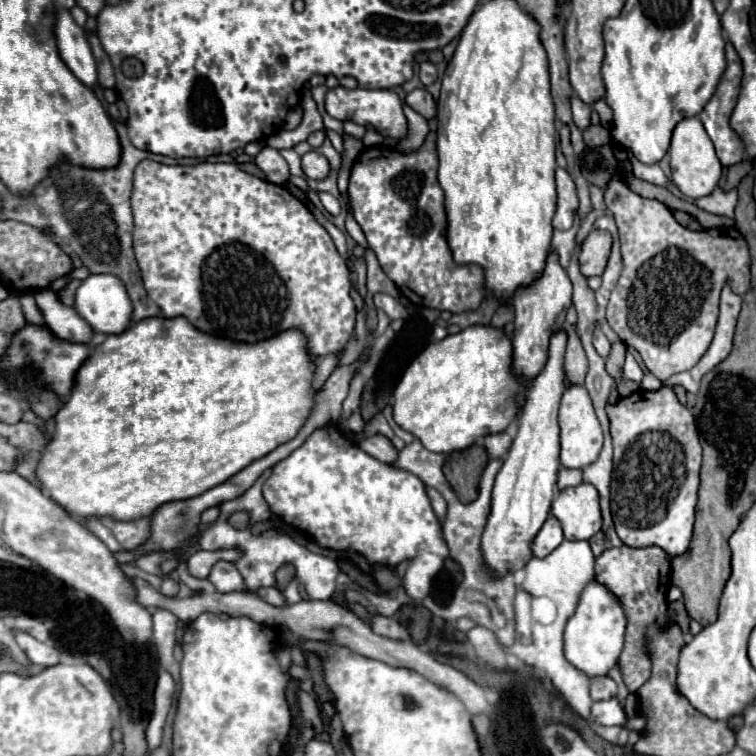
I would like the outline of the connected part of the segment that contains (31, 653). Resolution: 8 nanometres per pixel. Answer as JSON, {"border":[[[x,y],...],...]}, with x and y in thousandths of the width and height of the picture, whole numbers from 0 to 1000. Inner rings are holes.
{"border":[[[20,837],[22,853],[36,864],[41,880],[54,880],[57,885],[75,880],[79,873],[81,861],[77,856],[65,856],[49,845],[44,845],[36,837]]]}

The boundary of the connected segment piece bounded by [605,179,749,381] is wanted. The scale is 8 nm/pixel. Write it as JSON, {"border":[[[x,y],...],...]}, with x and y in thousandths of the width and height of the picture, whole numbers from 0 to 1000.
{"border":[[[819,237],[806,239],[800,250],[800,271],[813,287],[819,303],[821,343],[824,343],[819,372],[803,403],[803,425],[827,456],[843,462],[856,488],[869,501],[882,504],[888,496],[914,488],[925,478],[925,470],[935,464],[948,427],[951,388],[954,380],[962,374],[962,369],[970,372],[970,382],[978,390],[983,390],[991,382],[988,319],[972,300],[970,300],[970,313],[956,303],[911,306],[893,292],[882,271],[877,271],[869,263],[856,263],[837,255]]]}

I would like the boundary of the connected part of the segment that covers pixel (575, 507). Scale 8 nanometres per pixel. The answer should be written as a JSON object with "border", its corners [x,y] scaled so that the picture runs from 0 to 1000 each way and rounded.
{"border":[[[779,639],[745,647],[731,668],[729,679],[745,697],[747,713],[782,713],[795,700],[792,652]]]}

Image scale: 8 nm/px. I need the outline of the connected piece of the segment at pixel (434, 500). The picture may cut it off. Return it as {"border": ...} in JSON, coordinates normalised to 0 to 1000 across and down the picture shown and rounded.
{"border":[[[573,644],[565,647],[565,655],[567,655],[567,660],[570,660],[570,668],[573,668],[573,676],[575,676],[581,692],[586,694],[589,681],[591,681],[591,665],[589,665],[589,660],[586,660],[586,657],[581,655],[581,649],[575,649]]]}

